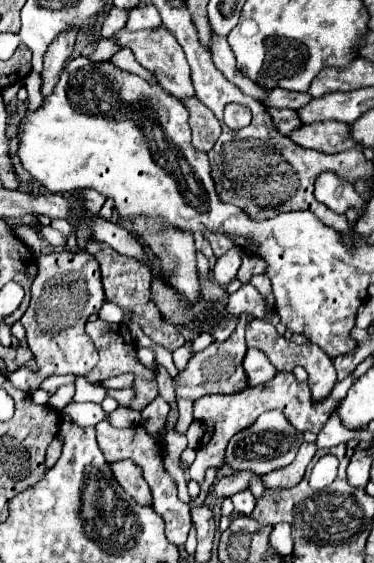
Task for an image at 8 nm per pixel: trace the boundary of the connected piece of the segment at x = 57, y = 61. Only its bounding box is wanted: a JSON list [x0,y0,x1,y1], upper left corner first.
[43,28,77,96]

